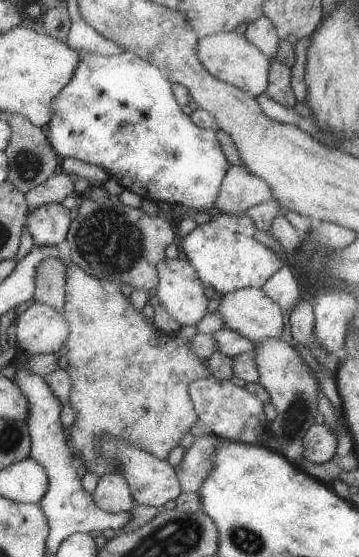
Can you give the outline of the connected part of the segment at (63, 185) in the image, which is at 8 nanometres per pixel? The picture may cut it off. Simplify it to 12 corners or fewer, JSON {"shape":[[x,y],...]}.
{"shape":[[58,170],[24,194],[30,212],[74,194]]}

